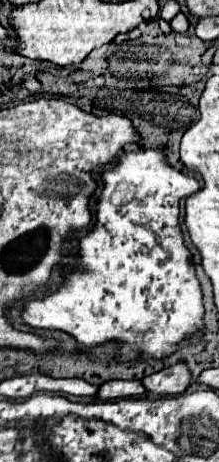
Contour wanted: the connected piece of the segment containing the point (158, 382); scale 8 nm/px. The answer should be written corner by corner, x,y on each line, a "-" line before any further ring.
174,364
168,368
162,368
160,372
154,372
146,378
142,378
142,384
146,392
158,394
158,396
172,396
186,390
190,382
190,372
184,364

